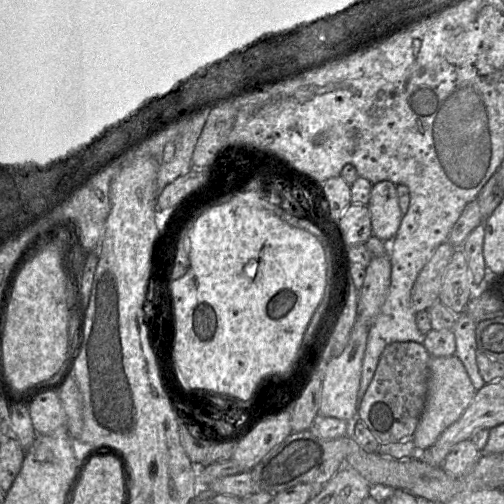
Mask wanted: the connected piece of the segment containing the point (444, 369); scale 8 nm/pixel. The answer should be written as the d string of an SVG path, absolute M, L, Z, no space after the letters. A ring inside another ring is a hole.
M456 356L433 357L429 361L429 380L424 410L412 436L419 452L431 447L441 433L457 421L472 402L476 390L467 371Z

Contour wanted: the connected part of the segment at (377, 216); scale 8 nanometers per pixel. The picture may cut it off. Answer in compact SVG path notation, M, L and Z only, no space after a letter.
M390 181L373 184L367 207L370 212L372 235L389 245L402 218L396 185Z

